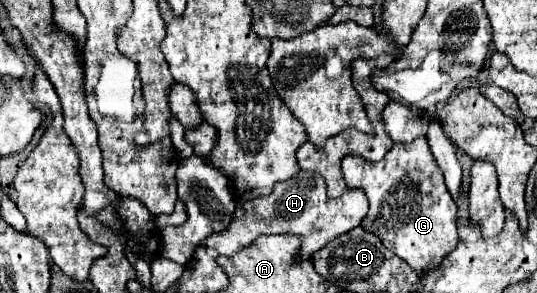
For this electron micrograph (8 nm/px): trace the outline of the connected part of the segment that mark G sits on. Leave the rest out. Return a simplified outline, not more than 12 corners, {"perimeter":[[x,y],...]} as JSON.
{"perimeter":[[426,137],[346,155],[366,231],[414,271],[456,247],[456,203]]}

